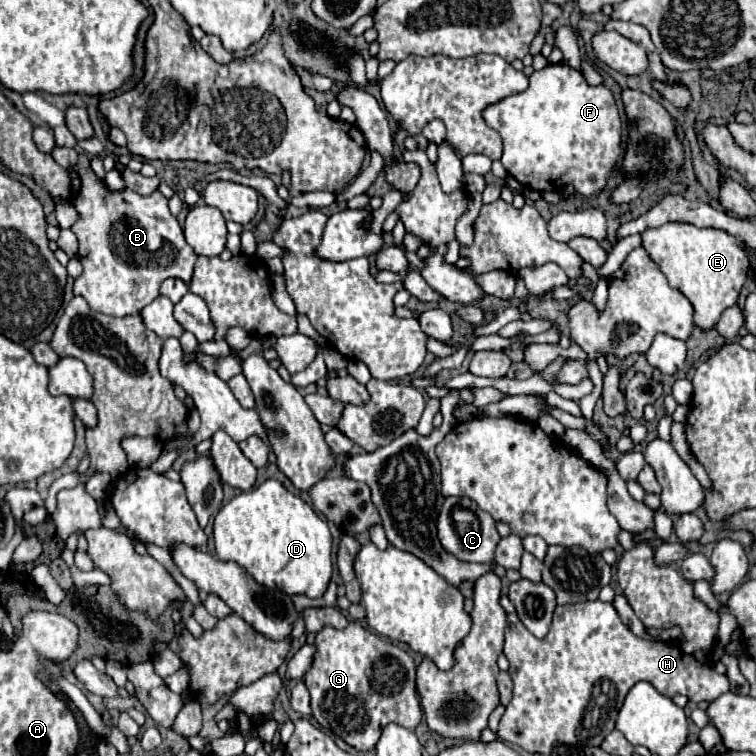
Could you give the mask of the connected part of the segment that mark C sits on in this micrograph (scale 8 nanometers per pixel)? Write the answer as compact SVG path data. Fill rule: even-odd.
M446 498L440 516L438 516L438 540L442 548L454 554L462 562L492 562L496 544L500 542L500 534L496 530L494 518L478 508L472 500L466 498ZM472 518L472 520L468 520Z

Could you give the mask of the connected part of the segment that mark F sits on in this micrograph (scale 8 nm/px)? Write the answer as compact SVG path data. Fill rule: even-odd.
M560 62L560 64L548 64L546 68L542 70L536 70L532 76L530 76L530 86L528 90L520 92L520 94L514 94L514 96L508 96L504 100L500 100L498 104L492 104L490 108L484 110L484 120L490 128L494 128L500 136L502 136L502 142L504 142L504 154L502 154L502 166L506 168L506 172L510 176L514 176L522 186L526 188L532 188L532 190L538 190L538 192L544 192L544 190L554 190L554 192L560 192L560 188L572 184L574 186L574 192L582 194L582 196L592 196L600 190L604 190L608 178L612 176L618 160L622 160L622 120L618 116L618 108L616 108L616 102L614 102L614 96L612 92L604 86L604 84L598 84L598 86L590 86L586 82L586 78L582 76L582 72L570 68L568 64Z

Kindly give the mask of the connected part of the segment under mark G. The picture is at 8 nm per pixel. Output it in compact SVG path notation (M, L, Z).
M358 622L344 630L322 628L314 638L316 654L304 684L310 692L312 716L322 728L332 730L356 750L372 750L382 728L396 722L414 730L422 720L422 708L416 698L416 664L402 648L368 632Z

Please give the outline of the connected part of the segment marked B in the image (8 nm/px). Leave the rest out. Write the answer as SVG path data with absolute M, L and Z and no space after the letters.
M80 156L78 164L70 168L72 174L72 204L80 220L72 226L78 236L78 258L84 272L74 282L74 294L82 296L94 312L108 316L138 314L148 306L166 278L180 278L186 284L194 272L194 250L186 244L178 220L168 210L168 200L154 192L152 196L138 196L132 190L112 192L96 178L90 168L90 158Z

